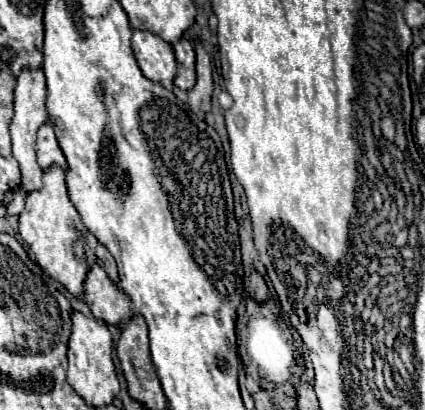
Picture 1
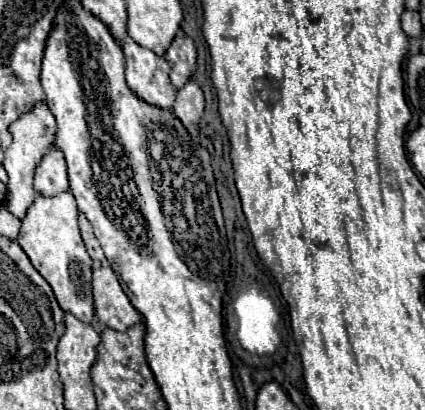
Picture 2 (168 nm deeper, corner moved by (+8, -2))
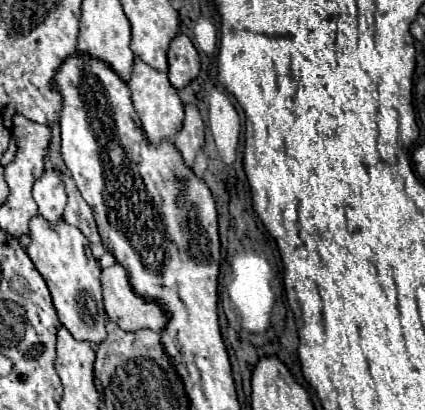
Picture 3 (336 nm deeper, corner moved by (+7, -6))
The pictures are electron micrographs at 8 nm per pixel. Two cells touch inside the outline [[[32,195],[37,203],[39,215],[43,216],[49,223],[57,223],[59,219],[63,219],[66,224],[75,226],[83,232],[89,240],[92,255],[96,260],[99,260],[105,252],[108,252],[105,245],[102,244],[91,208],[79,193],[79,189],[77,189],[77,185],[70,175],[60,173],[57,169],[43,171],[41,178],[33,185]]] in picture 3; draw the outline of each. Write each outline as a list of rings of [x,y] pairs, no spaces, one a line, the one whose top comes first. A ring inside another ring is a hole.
[[[59,170],[43,171],[41,178],[33,185],[32,195],[37,203],[39,215],[45,220],[57,223],[62,219],[68,198],[65,185],[60,180]]]
[[[60,173],[60,180],[65,185],[65,193],[68,198],[62,219],[66,224],[75,226],[83,232],[89,240],[92,255],[96,260],[99,260],[108,250],[102,244],[91,208],[79,193],[79,189],[70,175]]]

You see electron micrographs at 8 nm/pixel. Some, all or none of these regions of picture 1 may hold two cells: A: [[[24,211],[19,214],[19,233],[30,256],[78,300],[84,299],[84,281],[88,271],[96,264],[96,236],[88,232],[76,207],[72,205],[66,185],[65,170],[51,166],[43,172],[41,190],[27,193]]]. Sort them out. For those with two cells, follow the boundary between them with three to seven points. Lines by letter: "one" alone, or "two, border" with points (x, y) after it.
A: one

